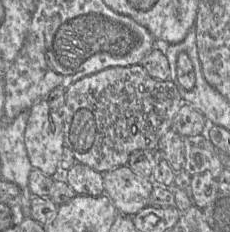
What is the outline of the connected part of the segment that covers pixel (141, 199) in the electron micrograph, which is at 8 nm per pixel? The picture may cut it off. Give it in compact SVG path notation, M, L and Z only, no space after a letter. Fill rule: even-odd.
M127 165L103 174L104 194L107 195L118 213L134 216L149 205L154 182L131 170Z

